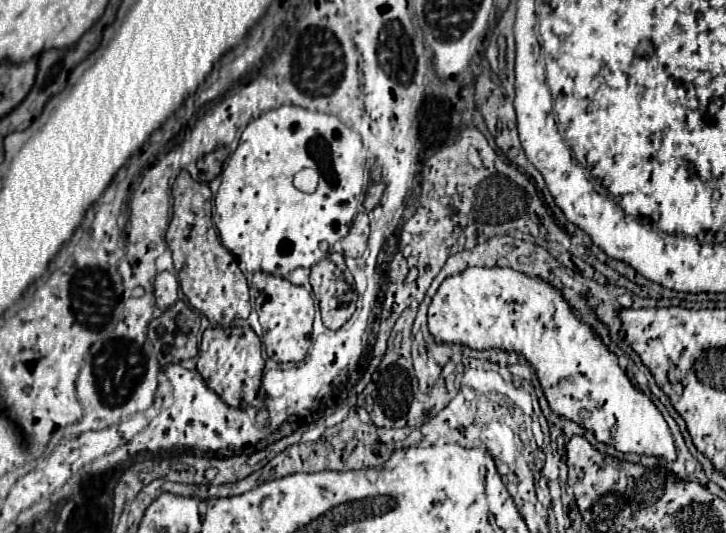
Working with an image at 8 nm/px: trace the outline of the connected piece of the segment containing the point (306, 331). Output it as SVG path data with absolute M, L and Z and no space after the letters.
M262 271L254 273L252 287L254 287L254 309L264 327L264 345L268 357L274 359L276 363L302 361L310 347L310 331L314 319L314 303L310 293L300 285L292 285L284 277Z

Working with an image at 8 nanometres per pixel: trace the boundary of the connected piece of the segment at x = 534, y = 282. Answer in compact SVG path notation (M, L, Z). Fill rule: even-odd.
M468 267L458 275L446 277L438 287L428 307L428 329L436 343L458 343L478 351L500 349L524 355L526 361L536 369L552 413L578 423L580 427L592 431L600 443L612 445L622 453L654 455L664 457L666 461L676 459L674 437L662 413L656 409L650 397L630 383L618 365L618 357L610 353L592 333L592 329L570 311L560 291L542 279L528 277L510 267Z

